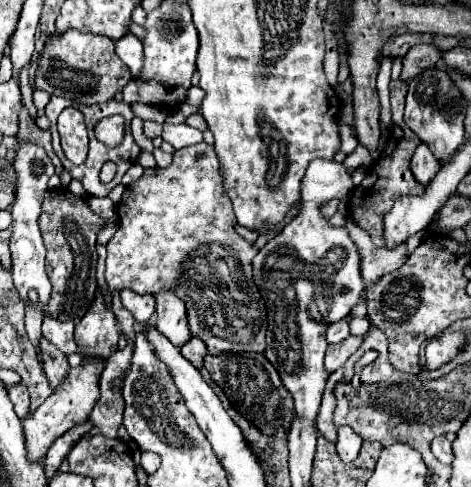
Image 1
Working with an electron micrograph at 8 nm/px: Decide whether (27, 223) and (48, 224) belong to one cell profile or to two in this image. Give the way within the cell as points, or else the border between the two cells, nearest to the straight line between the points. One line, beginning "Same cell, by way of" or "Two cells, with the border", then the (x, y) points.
Two cells, with the border (47, 304), (50, 304), (52, 284), (45, 268), (46, 248), (43, 244), (38, 221), (41, 215), (43, 198), (48, 189)

